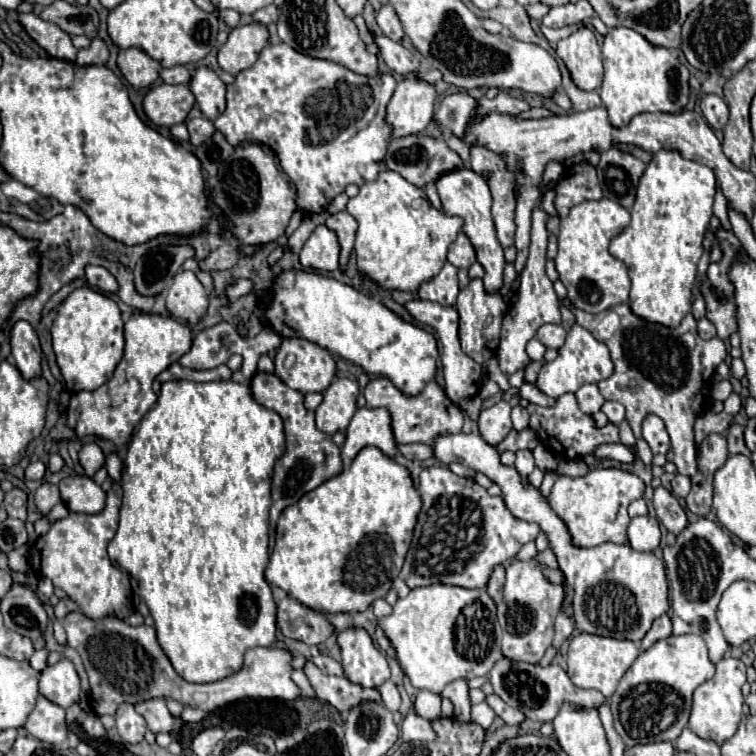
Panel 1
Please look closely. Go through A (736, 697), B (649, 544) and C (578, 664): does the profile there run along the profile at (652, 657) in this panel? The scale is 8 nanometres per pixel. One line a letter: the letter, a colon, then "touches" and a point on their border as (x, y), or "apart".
A: touches (693, 693)
B: apart
C: touches (625, 673)

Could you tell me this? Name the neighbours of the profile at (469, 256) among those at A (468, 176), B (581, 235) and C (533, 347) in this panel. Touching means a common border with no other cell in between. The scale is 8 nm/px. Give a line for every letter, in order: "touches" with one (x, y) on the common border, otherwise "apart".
A: touches (471, 244)
B: apart
C: apart

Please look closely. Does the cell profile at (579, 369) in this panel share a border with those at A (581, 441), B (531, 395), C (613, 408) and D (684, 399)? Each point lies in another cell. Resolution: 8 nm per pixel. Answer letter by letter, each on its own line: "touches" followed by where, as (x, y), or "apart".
A: touches (563, 394)
B: touches (542, 392)
C: apart
D: touches (611, 360)

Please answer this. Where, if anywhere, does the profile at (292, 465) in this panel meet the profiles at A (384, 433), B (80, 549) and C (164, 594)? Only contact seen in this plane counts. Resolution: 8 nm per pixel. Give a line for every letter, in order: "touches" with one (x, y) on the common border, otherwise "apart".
A: touches (341, 458)
B: apart
C: touches (279, 457)

